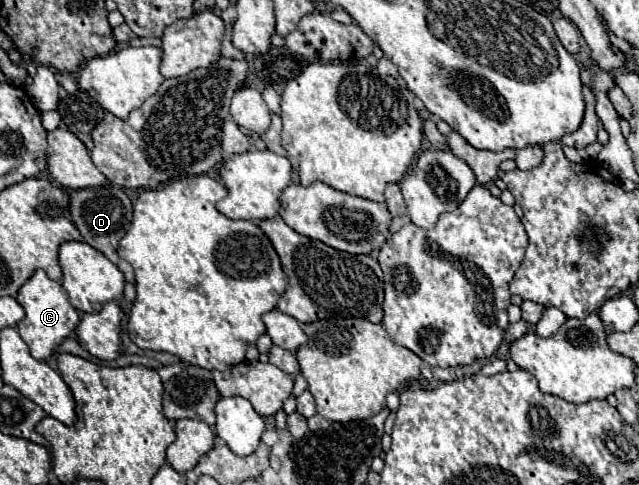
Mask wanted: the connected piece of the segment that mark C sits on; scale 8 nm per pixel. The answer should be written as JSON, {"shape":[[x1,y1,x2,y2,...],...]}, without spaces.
{"shape":[[38,269,22,287,18,293,18,303,24,307,26,317,16,325,18,333,22,335,22,339,26,341,30,355,34,359,48,359,52,355,52,351,66,339,72,335,72,331,78,327,80,323,80,315,78,311,70,305,68,295,64,291,64,287,58,281,52,281,42,269]]}

